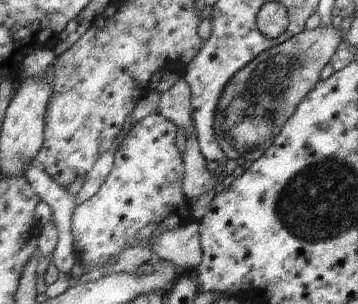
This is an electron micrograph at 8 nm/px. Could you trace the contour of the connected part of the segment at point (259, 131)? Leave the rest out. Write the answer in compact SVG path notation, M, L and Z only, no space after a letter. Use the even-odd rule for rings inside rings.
M331 25L304 29L259 53L232 75L218 99L213 125L218 147L227 159L253 162L266 151L299 102L312 91L320 70L330 61L340 41L340 30Z

